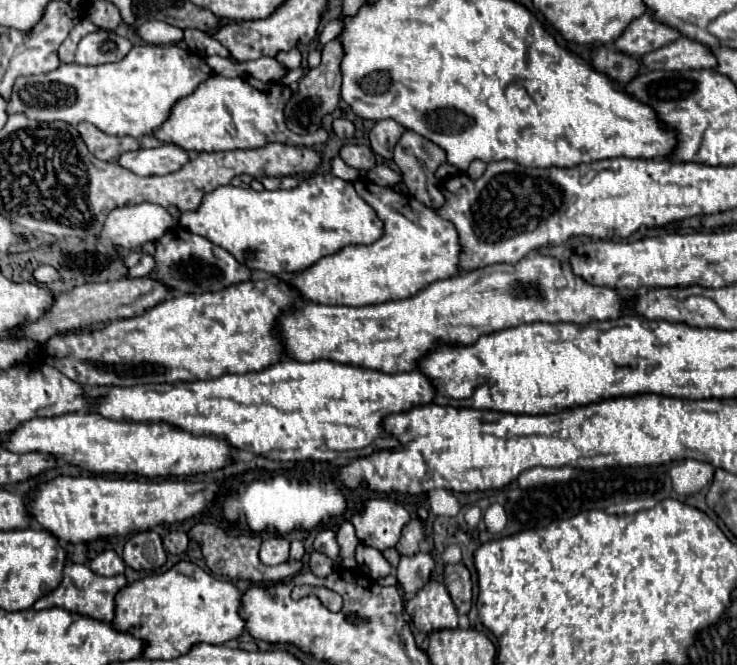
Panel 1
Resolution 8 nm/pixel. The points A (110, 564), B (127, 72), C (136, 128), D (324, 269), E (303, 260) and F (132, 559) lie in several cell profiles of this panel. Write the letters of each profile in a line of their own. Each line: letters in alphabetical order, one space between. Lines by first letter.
A
B C
D
E
F

